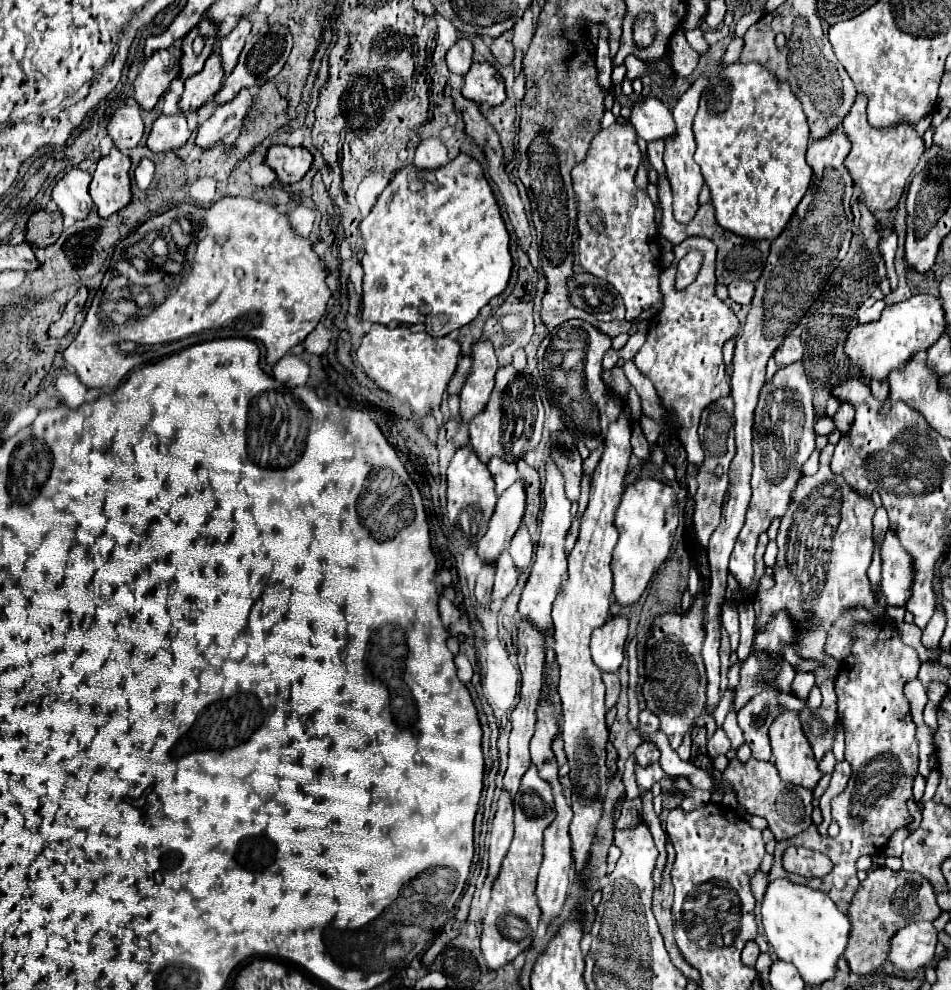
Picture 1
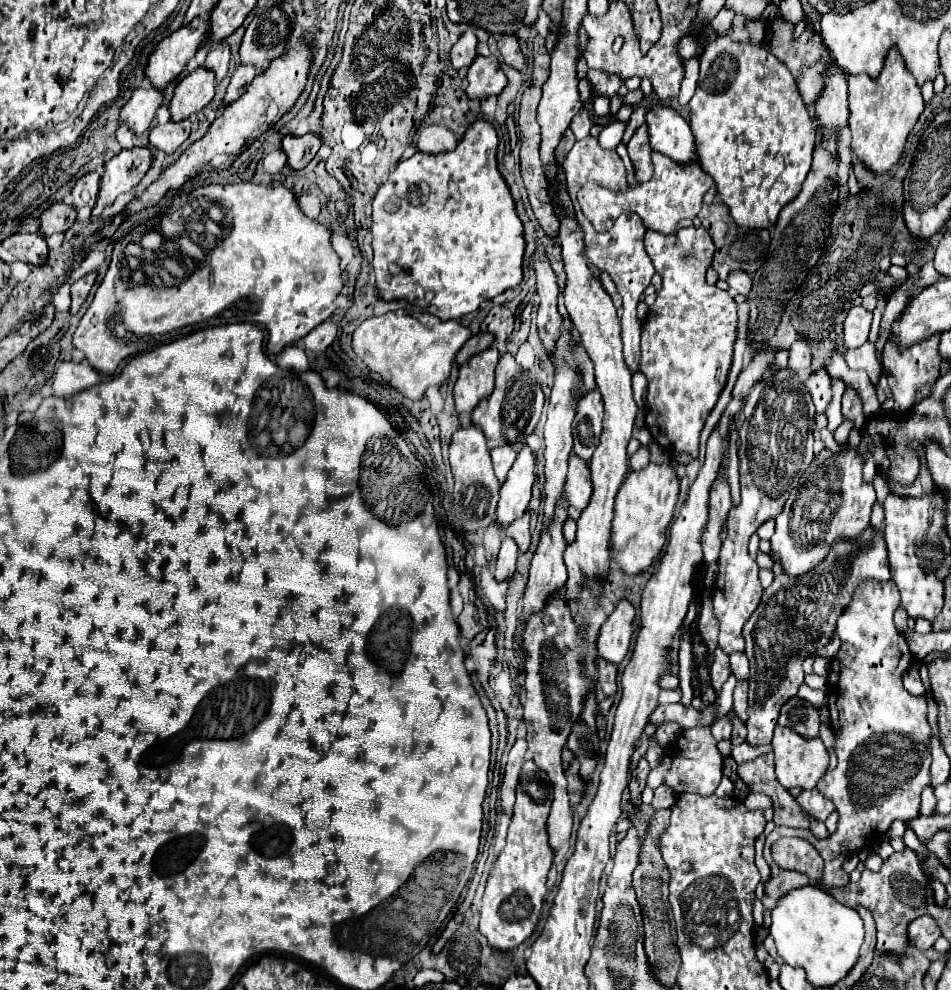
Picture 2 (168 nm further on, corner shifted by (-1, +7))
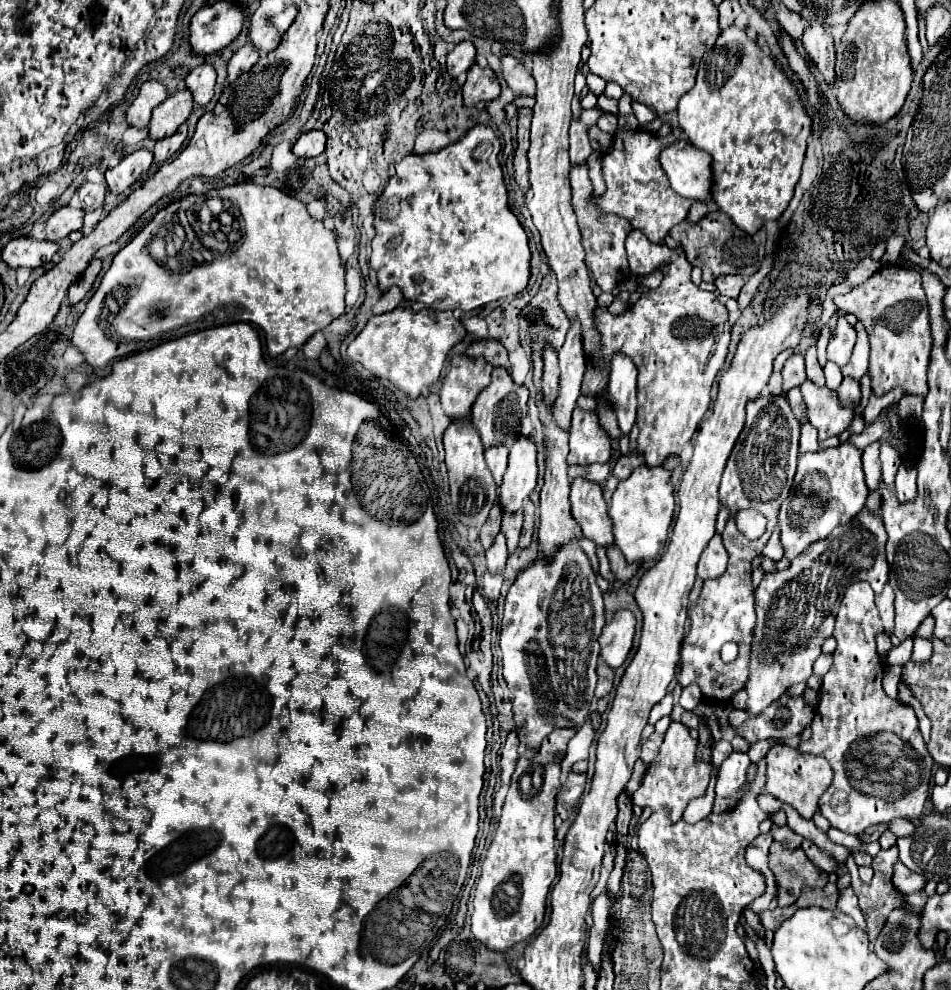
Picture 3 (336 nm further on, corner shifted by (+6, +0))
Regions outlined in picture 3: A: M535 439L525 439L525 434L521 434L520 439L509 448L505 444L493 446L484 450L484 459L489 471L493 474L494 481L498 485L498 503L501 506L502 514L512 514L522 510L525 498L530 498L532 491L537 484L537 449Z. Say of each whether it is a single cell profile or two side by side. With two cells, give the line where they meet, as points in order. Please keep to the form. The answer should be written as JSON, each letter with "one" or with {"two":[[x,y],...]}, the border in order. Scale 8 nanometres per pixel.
{"A":{"two":[[510,448],[507,456],[507,466],[498,485]]}}

